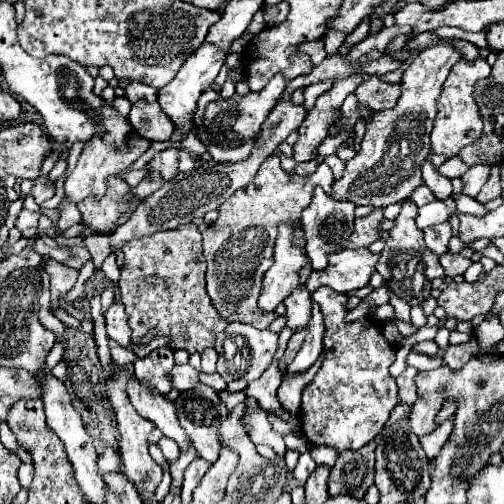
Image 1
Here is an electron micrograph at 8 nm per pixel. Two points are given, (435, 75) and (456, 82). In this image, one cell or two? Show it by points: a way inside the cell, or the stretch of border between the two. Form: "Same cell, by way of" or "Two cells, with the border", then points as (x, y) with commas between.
Two cells, with the border (431, 153), (431, 133), (434, 129), (434, 120), (438, 115), (437, 101), (440, 94), (442, 94), (444, 82), (452, 71), (452, 66), (461, 61)

